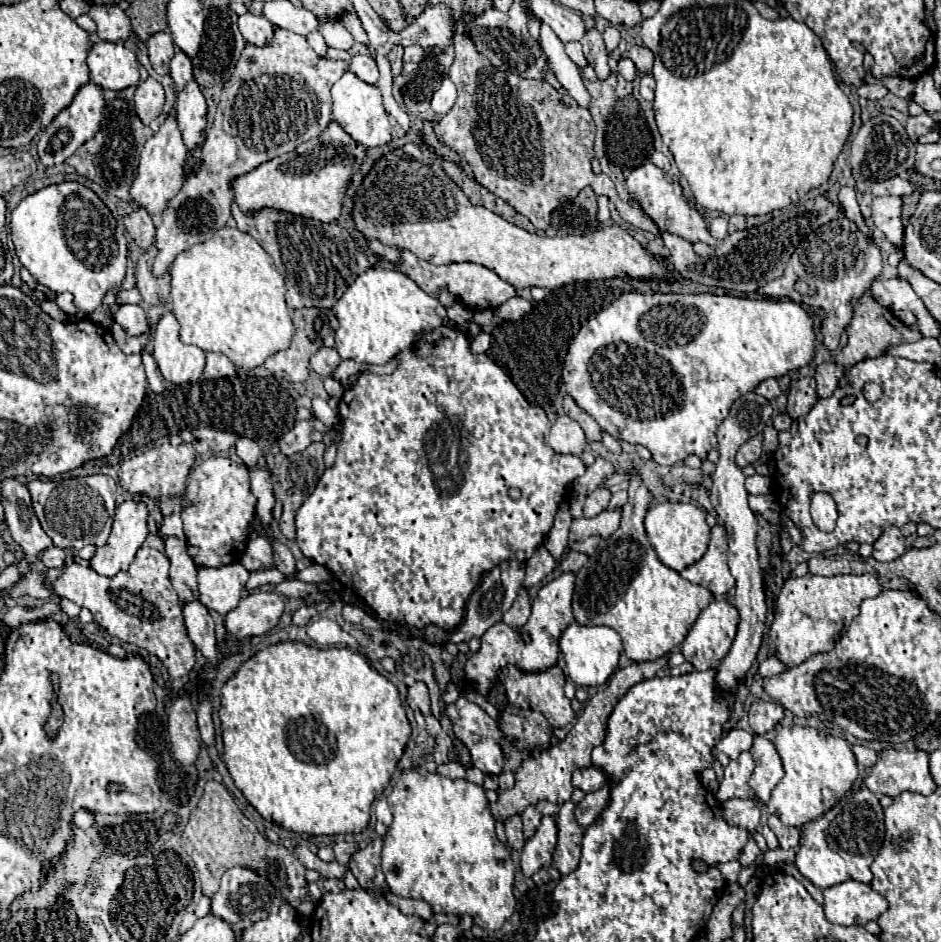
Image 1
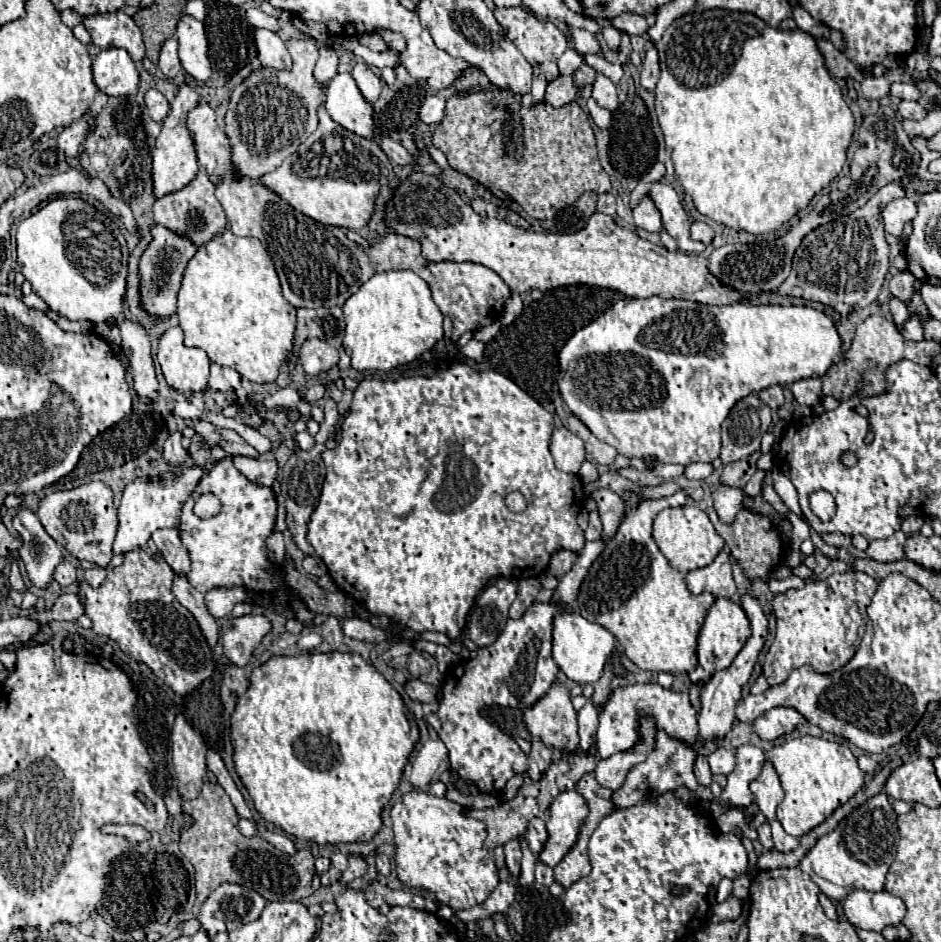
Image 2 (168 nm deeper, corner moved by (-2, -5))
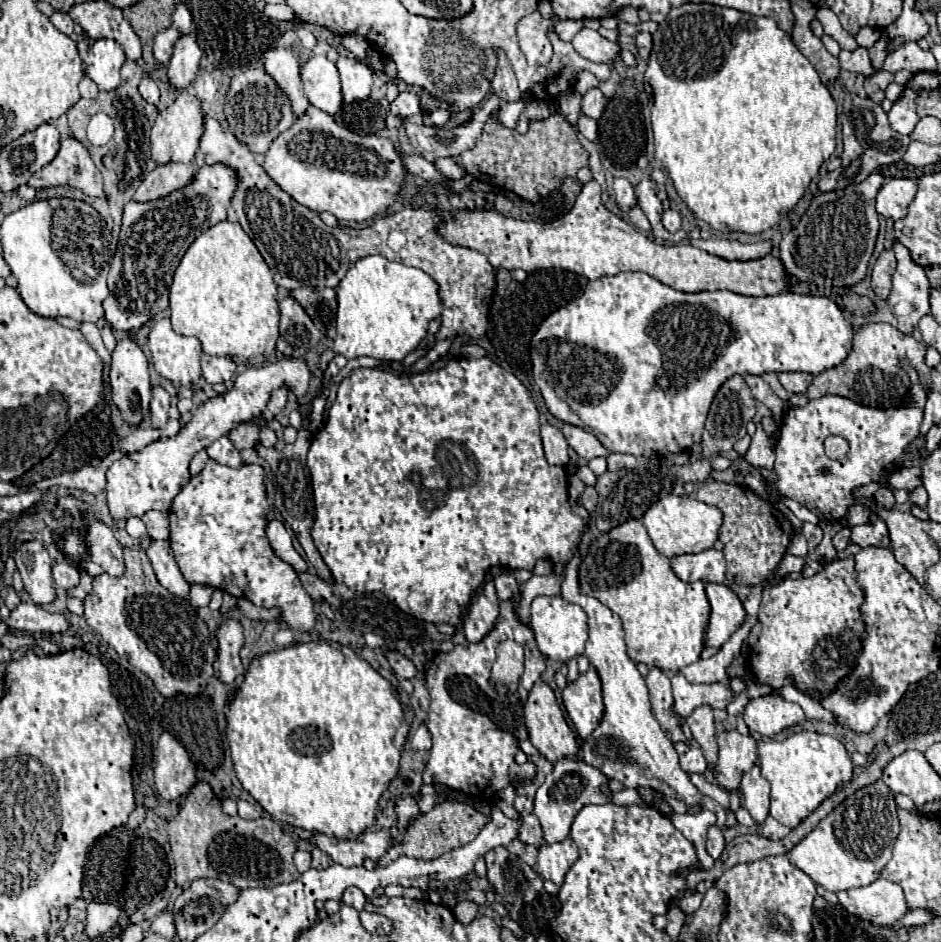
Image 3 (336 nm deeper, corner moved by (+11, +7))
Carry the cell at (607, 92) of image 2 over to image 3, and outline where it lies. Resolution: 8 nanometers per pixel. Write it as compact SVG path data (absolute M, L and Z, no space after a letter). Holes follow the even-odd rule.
M595 87L595 89L589 89L585 95L583 95L583 103L581 103L581 111L593 119L599 119L601 113L603 113L603 107L605 107L605 97L603 93Z

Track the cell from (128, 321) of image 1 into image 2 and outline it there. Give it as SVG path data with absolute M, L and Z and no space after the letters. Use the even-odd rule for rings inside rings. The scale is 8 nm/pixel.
M122 321L118 327L122 335L122 351L130 361L134 379L132 389L142 403L152 403L158 399L158 379L150 355L150 337L146 329L134 321Z

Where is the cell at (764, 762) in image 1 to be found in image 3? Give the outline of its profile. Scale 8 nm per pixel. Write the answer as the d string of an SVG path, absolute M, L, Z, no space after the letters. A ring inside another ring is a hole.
M753 765L751 771L743 773L741 793L743 793L743 807L761 825L765 815L769 813L769 781L759 773L759 765Z

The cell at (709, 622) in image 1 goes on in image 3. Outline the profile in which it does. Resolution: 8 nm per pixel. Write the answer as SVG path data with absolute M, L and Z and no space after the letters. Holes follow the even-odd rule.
M707 583L705 591L711 603L711 613L705 629L705 647L719 649L741 627L745 611L739 597L727 585Z

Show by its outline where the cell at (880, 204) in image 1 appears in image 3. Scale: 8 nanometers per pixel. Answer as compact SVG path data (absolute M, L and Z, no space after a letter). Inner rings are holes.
M889 179L877 193L877 213L889 219L905 217L907 205L917 193L915 179Z

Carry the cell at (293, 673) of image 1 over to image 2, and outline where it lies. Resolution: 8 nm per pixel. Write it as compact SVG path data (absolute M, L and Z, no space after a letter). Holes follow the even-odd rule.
M312 653L312 655L298 655L298 657L272 657L264 665L252 671L250 675L250 689L244 697L238 699L236 709L232 713L232 745L234 745L234 763L236 771L246 785L256 811L268 821L274 823L284 833L290 833L298 839L314 841L314 843L356 843L356 841L370 841L382 827L382 809L390 801L394 789L400 783L402 771L412 755L412 749L419 741L419 733L411 733L411 722L406 715L406 705L398 691L360 655L352 653Z

